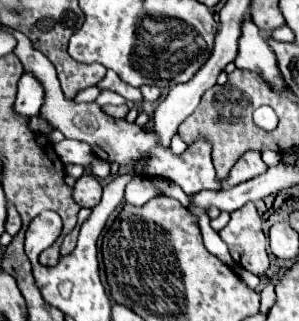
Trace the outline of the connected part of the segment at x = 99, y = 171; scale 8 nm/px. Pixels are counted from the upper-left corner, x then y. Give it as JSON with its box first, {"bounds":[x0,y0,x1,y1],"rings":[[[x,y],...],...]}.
{"bounds":[90,158,110,180],"rings":[[[94,158],[90,166],[92,166],[92,174],[94,174],[96,178],[104,180],[104,178],[108,178],[108,176],[110,176],[110,164],[106,164],[106,162],[102,162],[102,160]]]}

